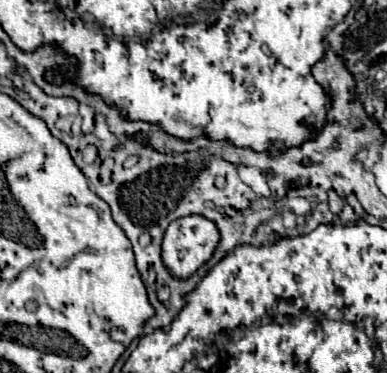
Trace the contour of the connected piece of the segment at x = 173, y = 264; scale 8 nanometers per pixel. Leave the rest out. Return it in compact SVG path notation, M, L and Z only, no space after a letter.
M186 215L184 219L174 219L168 225L162 239L164 267L168 267L168 273L174 279L188 279L212 259L218 243L220 243L220 231L216 223L212 223L210 219L204 219L202 215Z

